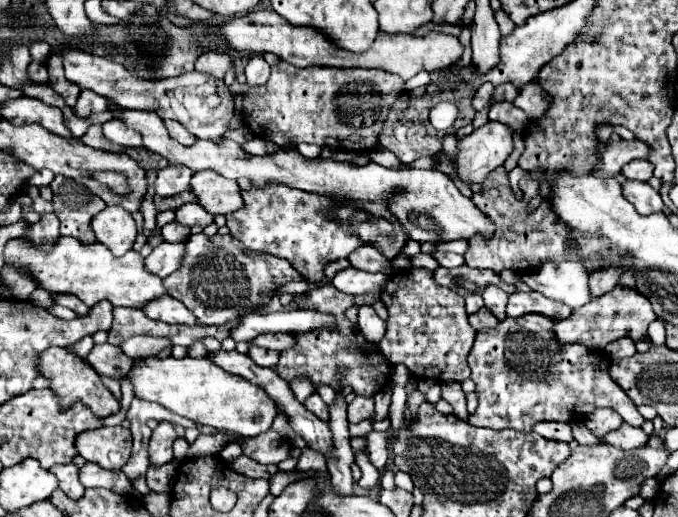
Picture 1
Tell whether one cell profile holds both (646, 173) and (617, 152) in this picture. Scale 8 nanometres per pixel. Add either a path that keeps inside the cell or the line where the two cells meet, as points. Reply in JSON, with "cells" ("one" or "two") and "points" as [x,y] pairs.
{"cells":"two","points":[[621,172],[622,167],[624,167],[624,165],[627,165],[630,161],[648,158]]}

